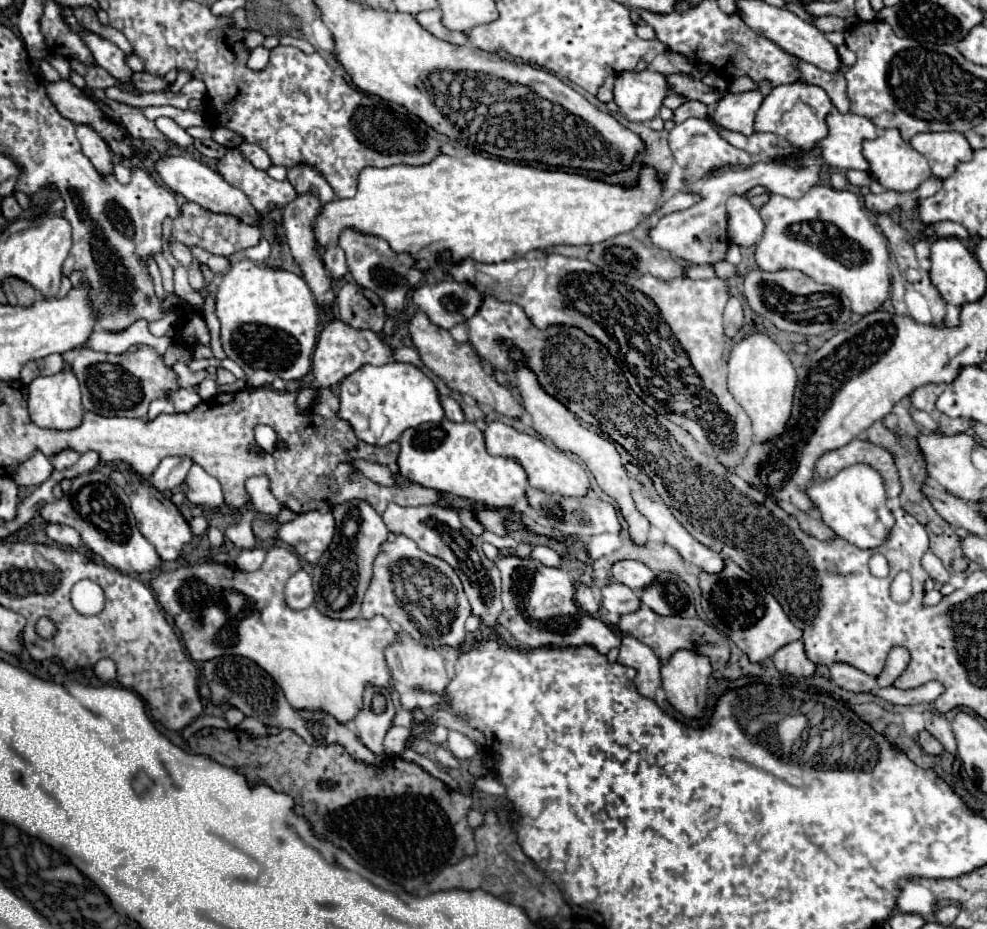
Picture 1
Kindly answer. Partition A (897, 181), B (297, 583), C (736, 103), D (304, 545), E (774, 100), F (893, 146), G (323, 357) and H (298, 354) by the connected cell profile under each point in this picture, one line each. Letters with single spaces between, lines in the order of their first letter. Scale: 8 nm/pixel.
A F
B
C
D
E
G
H

